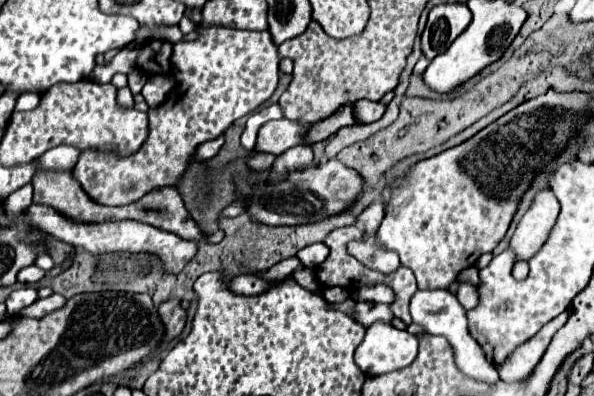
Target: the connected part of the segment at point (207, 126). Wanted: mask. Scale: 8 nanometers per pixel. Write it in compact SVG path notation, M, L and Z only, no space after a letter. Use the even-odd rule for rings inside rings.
M228 27L200 29L196 41L182 41L172 51L172 73L179 80L168 97L148 111L150 133L144 147L128 159L104 159L94 151L84 151L72 169L72 177L98 203L132 203L152 189L178 185L196 147L222 135L236 119L258 109L278 85L278 45L270 31L242 31Z

